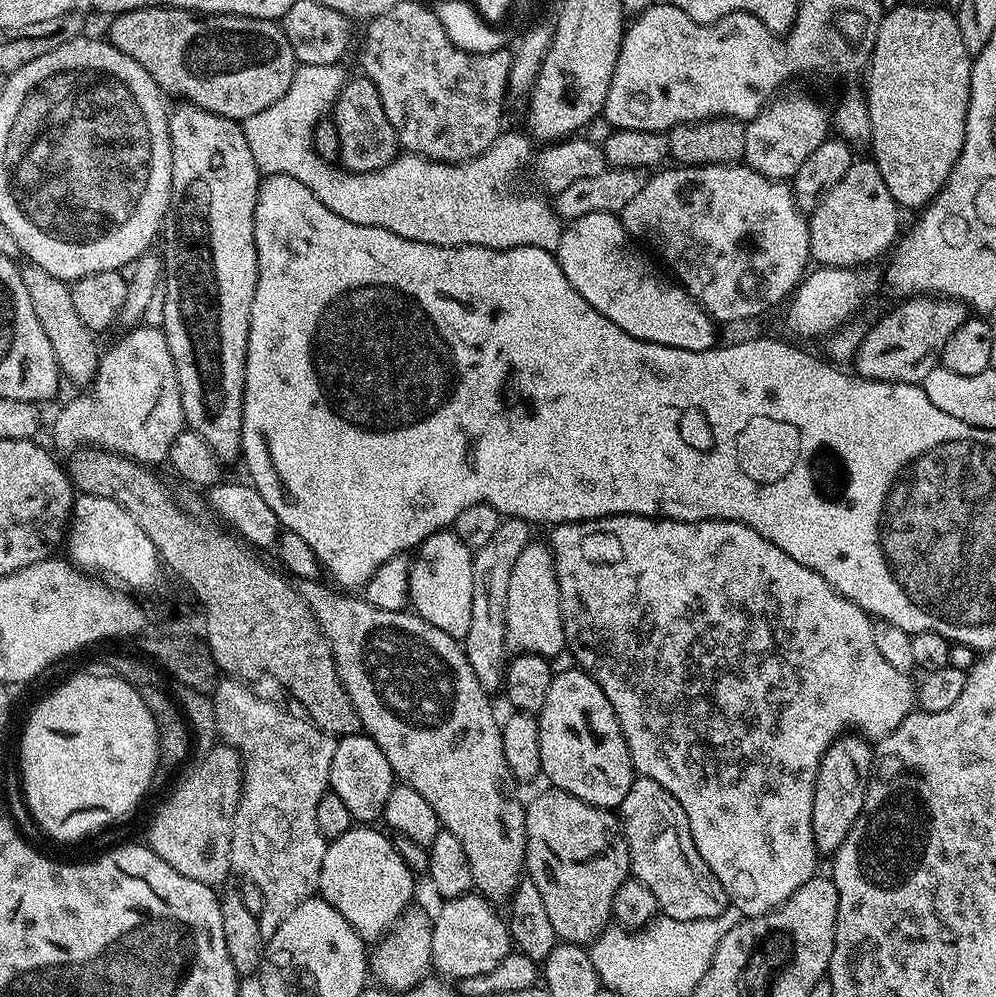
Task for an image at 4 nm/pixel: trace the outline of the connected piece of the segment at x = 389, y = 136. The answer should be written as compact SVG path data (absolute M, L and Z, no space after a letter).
M363 74L345 79L344 88L340 92L330 113L335 121L340 143L339 163L350 172L373 172L398 155L398 145L394 126L390 126L390 118L386 118L386 110L382 110L382 98L378 98L378 88L370 78Z

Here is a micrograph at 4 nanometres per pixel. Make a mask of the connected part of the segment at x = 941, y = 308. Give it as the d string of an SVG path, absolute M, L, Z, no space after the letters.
M917 294L911 298L901 299L899 303L897 308L890 309L872 329L869 327L865 331L854 357L855 375L891 384L920 384L926 378L926 374L930 374L930 370L934 370L940 364L942 350L946 350L950 334L954 334L954 330L958 330L962 322L970 319L968 305L960 300L950 300L947 296Z

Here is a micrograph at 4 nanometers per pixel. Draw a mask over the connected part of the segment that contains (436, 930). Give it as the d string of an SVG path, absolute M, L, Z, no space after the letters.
M479 894L458 896L454 900L444 900L440 913L435 914L432 921L433 952L431 967L441 977L459 981L464 978L474 978L476 975L490 974L492 970L510 953L513 947L505 917L499 916L497 909L488 899Z

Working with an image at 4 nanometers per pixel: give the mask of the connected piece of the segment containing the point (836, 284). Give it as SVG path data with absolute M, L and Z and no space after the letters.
M816 266L805 275L787 301L784 324L796 336L808 340L811 336L827 337L853 319L868 296L868 280L855 268L825 268Z

